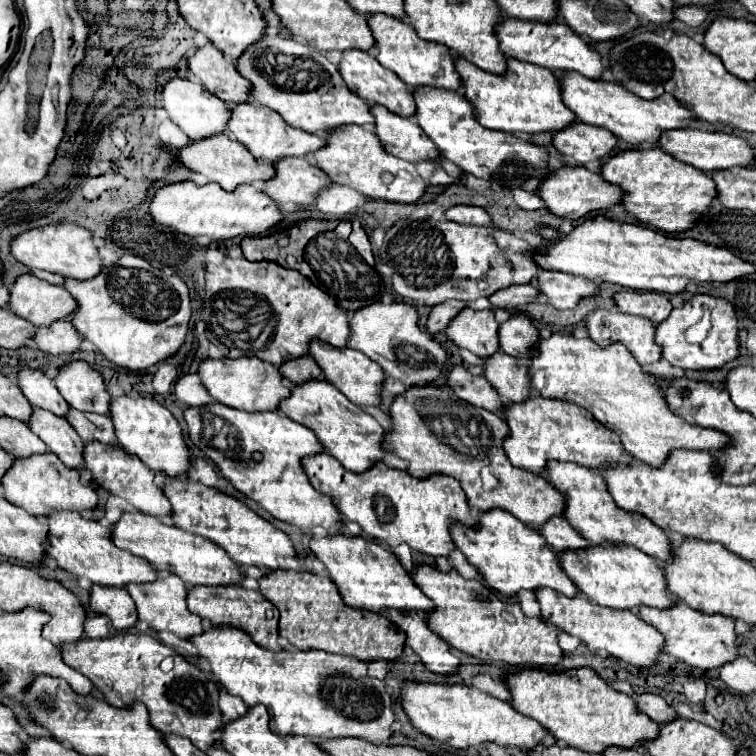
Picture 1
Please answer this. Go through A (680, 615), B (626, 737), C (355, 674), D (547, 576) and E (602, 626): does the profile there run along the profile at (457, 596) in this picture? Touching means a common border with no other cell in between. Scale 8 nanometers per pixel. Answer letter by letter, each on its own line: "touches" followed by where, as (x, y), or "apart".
A: apart
B: touches (536, 668)
C: apart
D: touches (495, 591)
E: touches (550, 624)

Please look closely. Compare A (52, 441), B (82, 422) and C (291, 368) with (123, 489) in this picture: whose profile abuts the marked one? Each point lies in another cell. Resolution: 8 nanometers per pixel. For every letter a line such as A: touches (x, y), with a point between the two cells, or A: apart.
A: touches (83, 455)
B: touches (101, 443)
C: apart

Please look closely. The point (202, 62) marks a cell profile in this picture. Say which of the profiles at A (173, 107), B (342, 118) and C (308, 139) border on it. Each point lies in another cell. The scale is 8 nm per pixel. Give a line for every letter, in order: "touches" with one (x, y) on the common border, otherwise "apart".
A: touches (210, 91)
B: touches (246, 79)
C: touches (241, 103)

